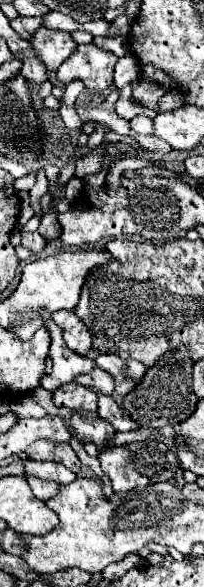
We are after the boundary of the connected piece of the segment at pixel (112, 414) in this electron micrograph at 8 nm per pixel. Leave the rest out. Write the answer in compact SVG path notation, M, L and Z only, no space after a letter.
M98 395L98 413L104 421L108 421L116 431L132 431L138 429L138 423L124 415L118 403L110 395Z

